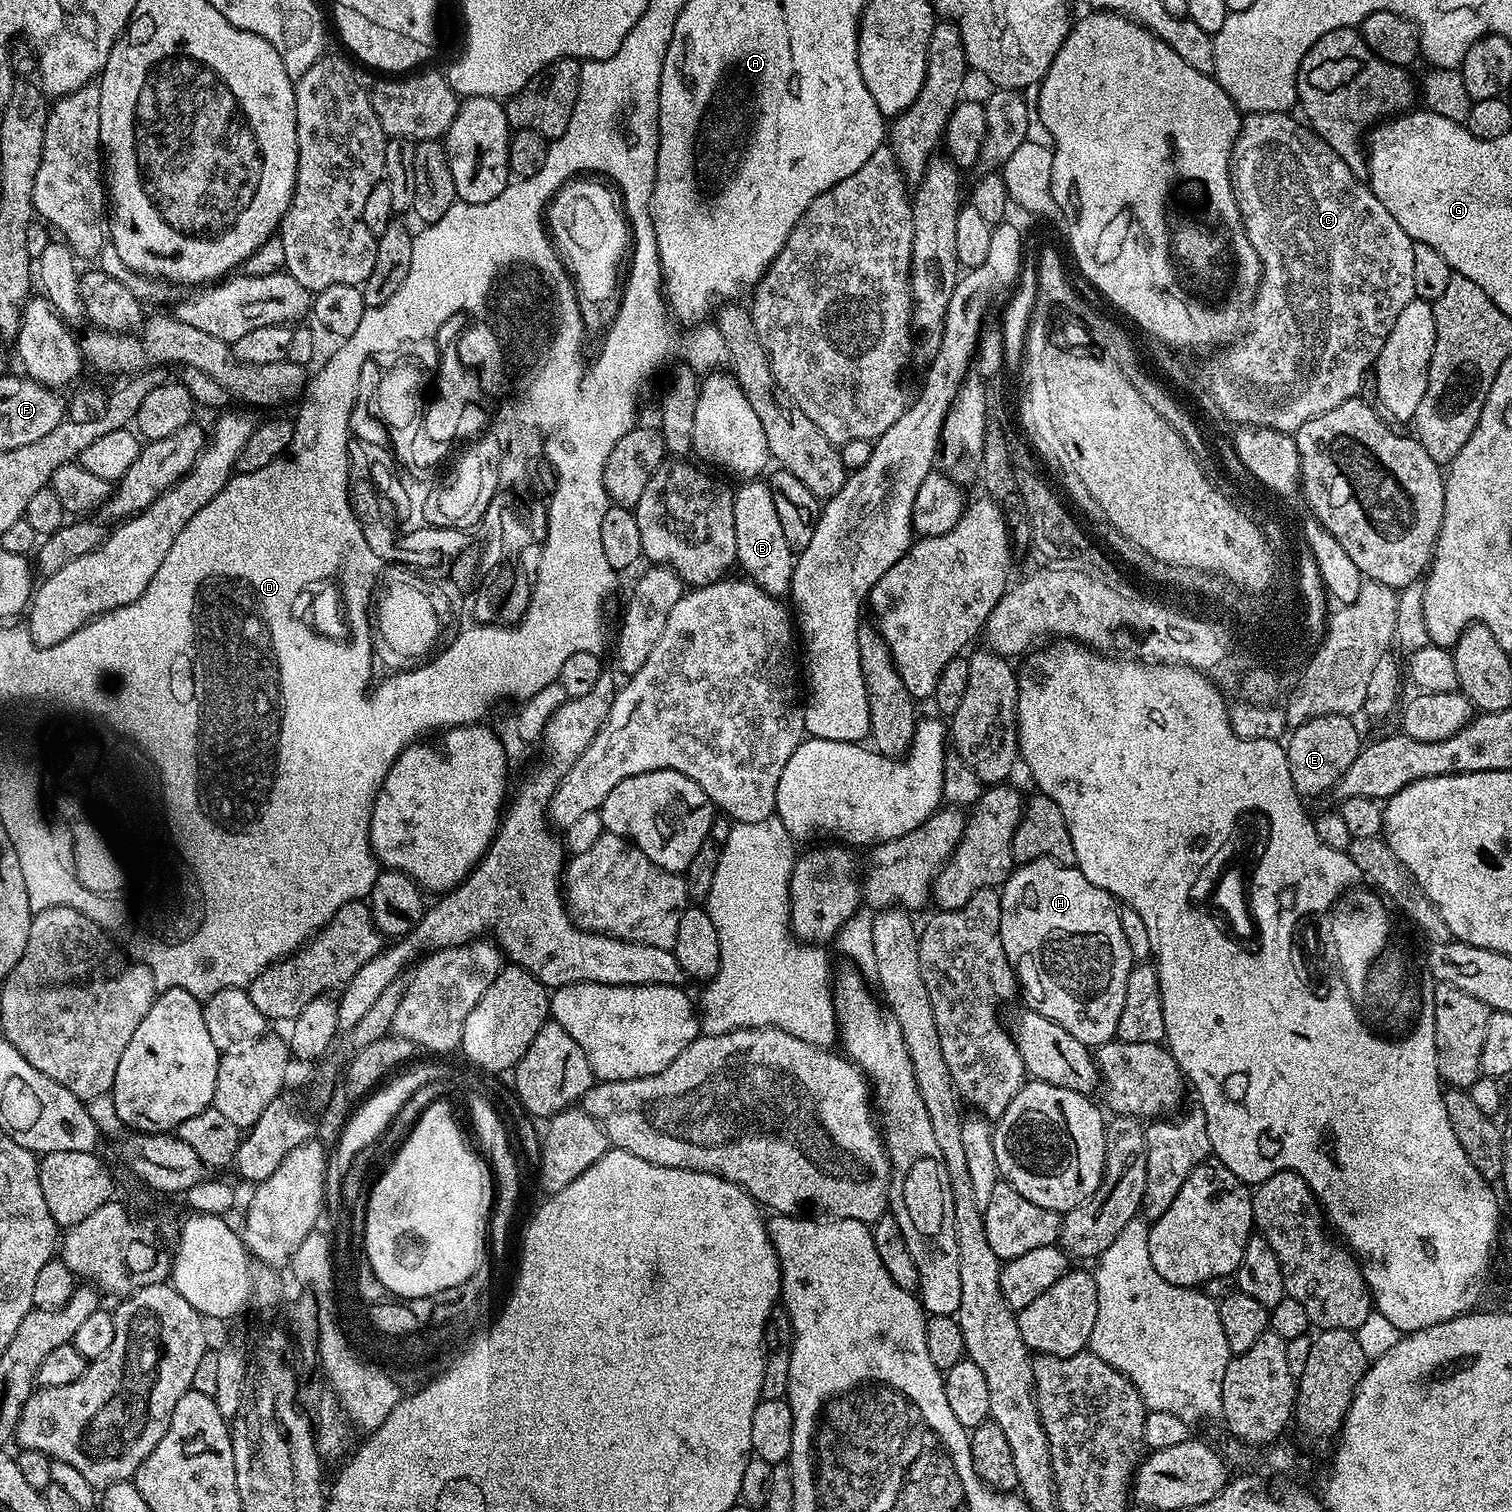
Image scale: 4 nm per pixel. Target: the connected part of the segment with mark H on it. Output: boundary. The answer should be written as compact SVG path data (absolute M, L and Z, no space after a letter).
M1045 859L1031 860L1028 864L1013 867L1011 874L999 889L999 893L1000 909L1002 910L1002 918L1000 919L1002 946L1006 950L1006 958L1010 962L1010 966L1016 972L1022 1000L1024 996L1025 1002L1028 1003L1025 1005L1031 1011L1042 1014L1042 1018L1050 1018L1050 1022L1058 1022L1058 1026L1062 1026L1062 1030L1074 1034L1074 1038L1078 1038L1078 1042L1083 1044L1099 1046L1115 1040L1118 1030L1118 1017L1122 1015L1122 1002L1126 1002L1126 982L1134 963L1130 954L1130 946L1126 946L1126 934L1122 934L1120 908L1116 897L1106 890L1094 886L1094 882L1090 882L1090 878L1086 878L1086 874L1082 874L1079 868L1071 864L1059 864L1057 860Z

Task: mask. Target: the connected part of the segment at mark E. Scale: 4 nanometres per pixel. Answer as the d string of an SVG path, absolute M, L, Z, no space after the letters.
M1322 714L1291 729L1286 740L1288 765L1290 778L1294 778L1294 786L1300 791L1301 797L1309 798L1308 796L1320 796L1323 792L1331 793L1342 774L1350 770L1350 762L1358 758L1362 747L1356 722L1351 716Z

